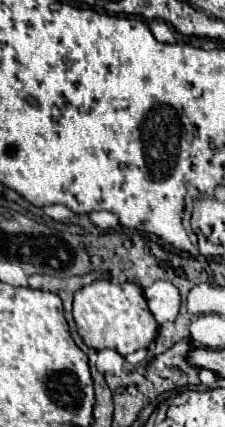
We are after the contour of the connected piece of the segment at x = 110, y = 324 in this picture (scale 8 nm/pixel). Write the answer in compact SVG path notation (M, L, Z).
M109 279L93 281L75 293L73 319L85 345L101 351L113 349L119 355L129 355L139 349L147 349L157 337L157 321L147 307L143 291L135 283L115 283Z

